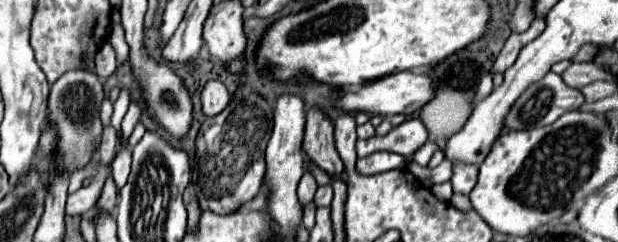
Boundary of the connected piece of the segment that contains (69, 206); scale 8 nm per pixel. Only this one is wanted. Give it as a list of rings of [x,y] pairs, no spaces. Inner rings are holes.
[[[104,169],[102,173],[98,173],[92,179],[92,185],[88,185],[86,189],[78,189],[76,193],[70,193],[68,203],[66,203],[66,213],[68,215],[90,213],[96,207],[96,201],[100,197],[100,191],[102,191],[102,185],[104,185],[106,177],[108,177],[108,171]]]

